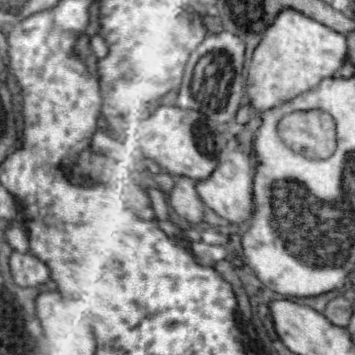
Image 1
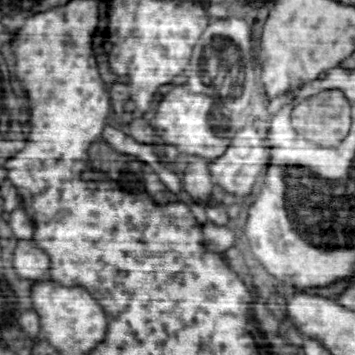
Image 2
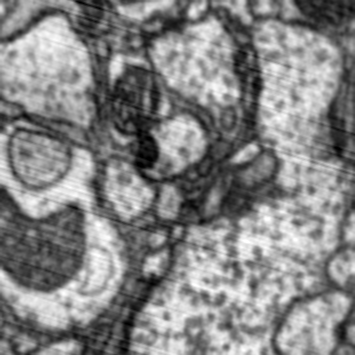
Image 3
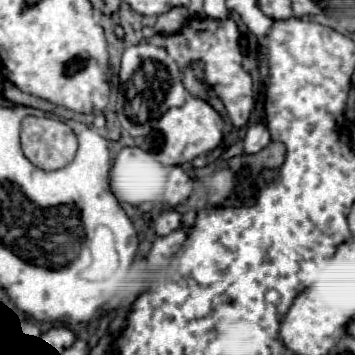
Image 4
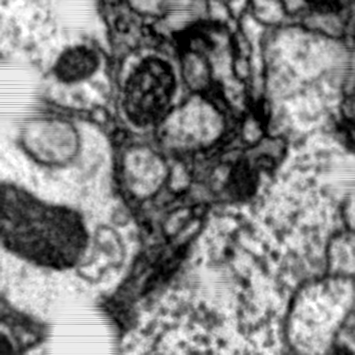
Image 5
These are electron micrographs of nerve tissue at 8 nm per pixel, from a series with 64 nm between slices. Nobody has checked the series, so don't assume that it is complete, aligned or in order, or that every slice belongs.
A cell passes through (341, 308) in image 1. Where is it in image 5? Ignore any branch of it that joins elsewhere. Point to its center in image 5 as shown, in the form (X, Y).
(26, 336)

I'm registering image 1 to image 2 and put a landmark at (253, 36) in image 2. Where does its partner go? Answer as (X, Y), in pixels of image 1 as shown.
(244, 51)

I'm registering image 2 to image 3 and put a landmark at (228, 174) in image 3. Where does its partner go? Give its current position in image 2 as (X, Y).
(137, 151)

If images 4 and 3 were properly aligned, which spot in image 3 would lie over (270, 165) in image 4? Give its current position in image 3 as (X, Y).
(261, 170)

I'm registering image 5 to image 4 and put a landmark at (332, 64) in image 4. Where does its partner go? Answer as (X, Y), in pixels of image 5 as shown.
(327, 64)

